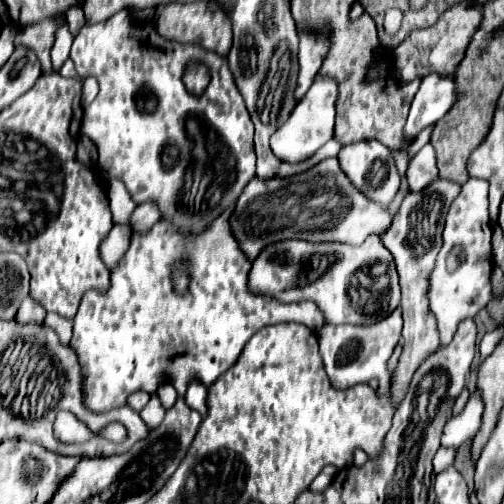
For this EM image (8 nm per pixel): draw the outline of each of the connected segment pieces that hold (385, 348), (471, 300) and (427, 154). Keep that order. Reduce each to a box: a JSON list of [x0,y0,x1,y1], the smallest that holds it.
[[317,308,401,388],[429,178,493,346],[407,144,437,190]]

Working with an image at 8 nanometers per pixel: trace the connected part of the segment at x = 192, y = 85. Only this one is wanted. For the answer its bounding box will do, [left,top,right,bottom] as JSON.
[185,62,209,96]

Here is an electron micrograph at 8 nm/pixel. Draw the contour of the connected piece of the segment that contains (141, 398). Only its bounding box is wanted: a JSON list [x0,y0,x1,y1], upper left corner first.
[127,392,149,412]

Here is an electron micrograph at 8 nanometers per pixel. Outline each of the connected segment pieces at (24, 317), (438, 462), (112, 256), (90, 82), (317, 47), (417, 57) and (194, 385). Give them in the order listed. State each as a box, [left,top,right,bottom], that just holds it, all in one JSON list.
[[15,296,45,324],[433,448,455,474],[99,224,131,270],[83,78,97,106],[295,32,329,100],[393,4,481,82],[185,380,207,416]]

